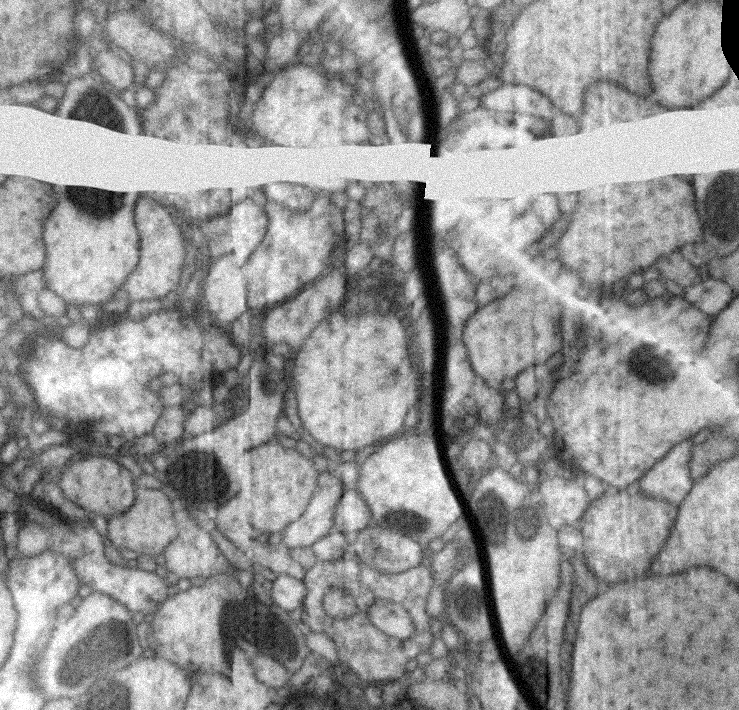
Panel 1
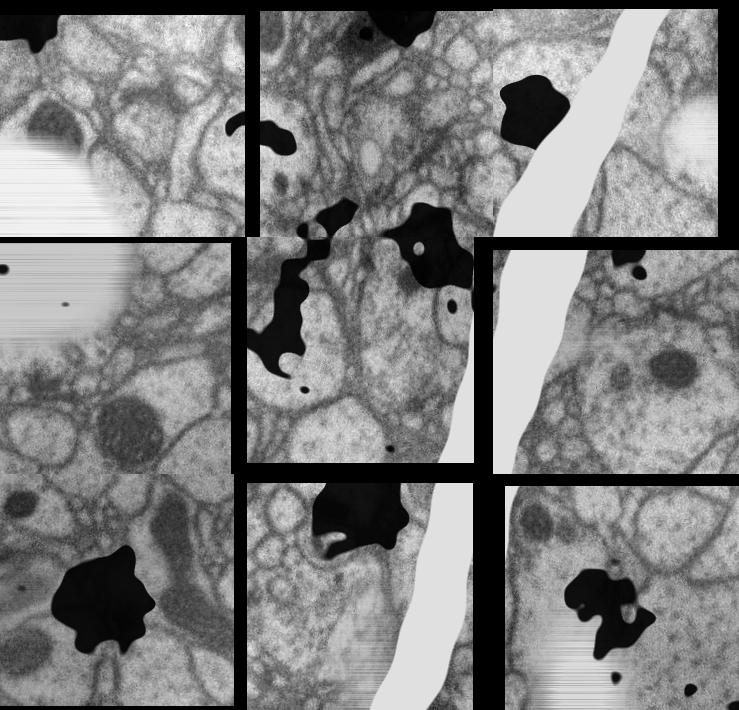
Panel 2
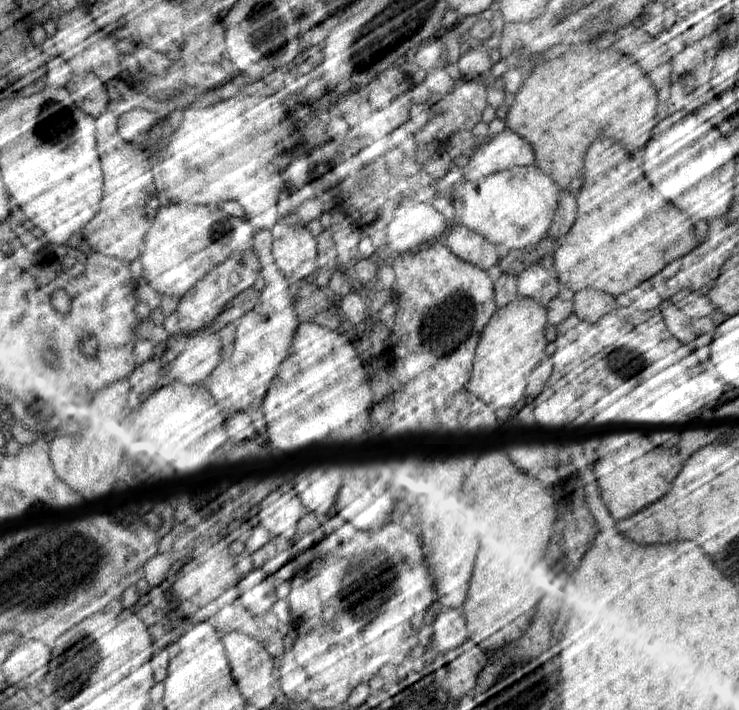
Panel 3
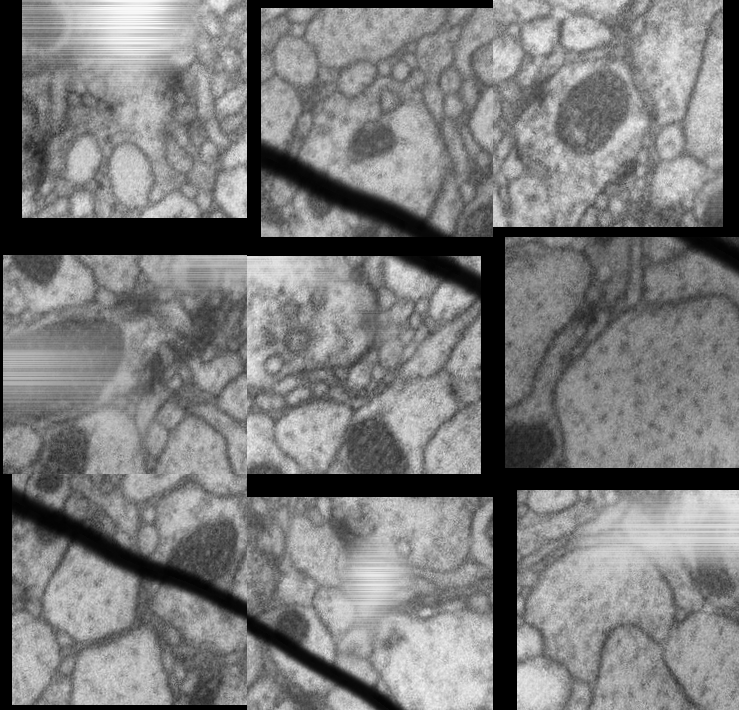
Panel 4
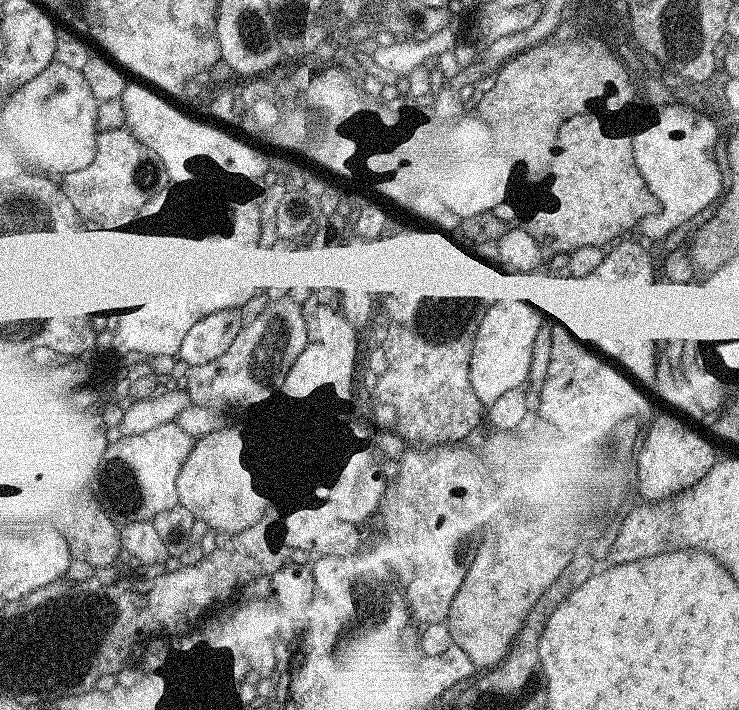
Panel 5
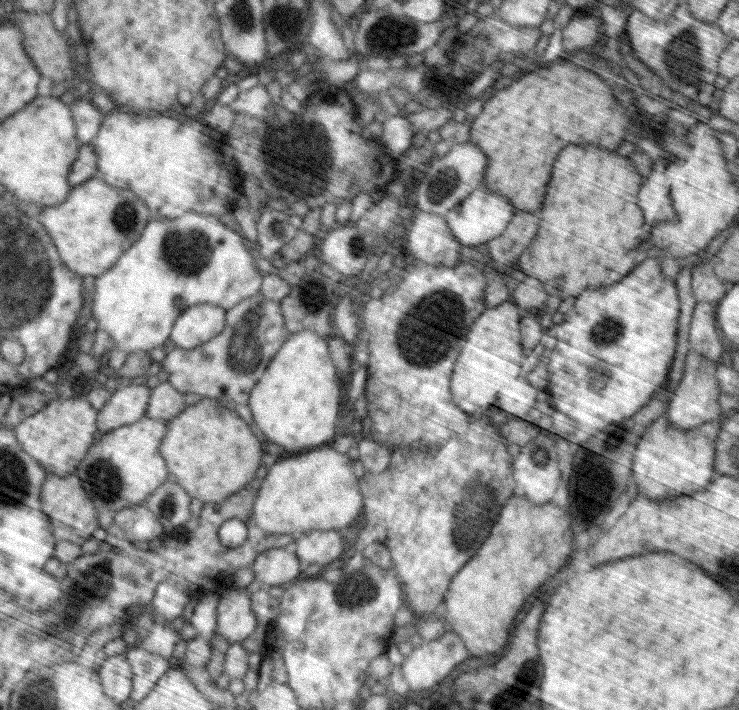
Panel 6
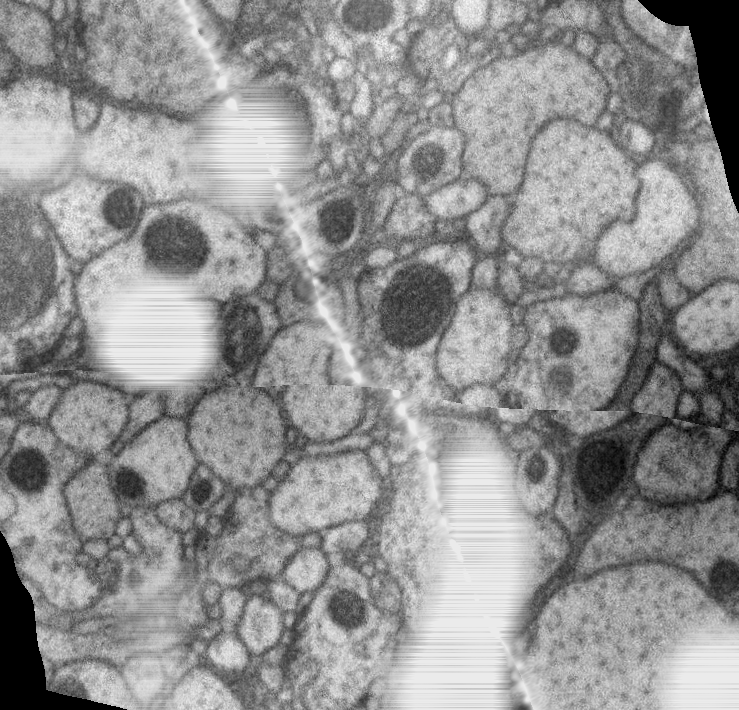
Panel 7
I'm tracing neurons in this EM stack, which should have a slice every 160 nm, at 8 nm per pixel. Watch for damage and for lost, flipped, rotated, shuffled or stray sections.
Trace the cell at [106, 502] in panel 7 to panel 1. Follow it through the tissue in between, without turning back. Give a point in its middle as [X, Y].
[146, 530]

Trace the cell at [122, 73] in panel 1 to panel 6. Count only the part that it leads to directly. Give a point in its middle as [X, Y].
[86, 117]

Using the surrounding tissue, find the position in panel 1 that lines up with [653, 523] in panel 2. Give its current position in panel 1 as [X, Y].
[602, 517]

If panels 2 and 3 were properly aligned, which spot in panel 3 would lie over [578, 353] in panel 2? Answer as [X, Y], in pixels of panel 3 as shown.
[545, 355]

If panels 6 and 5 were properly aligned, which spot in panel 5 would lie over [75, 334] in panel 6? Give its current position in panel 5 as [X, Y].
[87, 358]

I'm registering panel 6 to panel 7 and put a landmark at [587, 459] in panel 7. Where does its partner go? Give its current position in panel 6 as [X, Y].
[587, 450]

